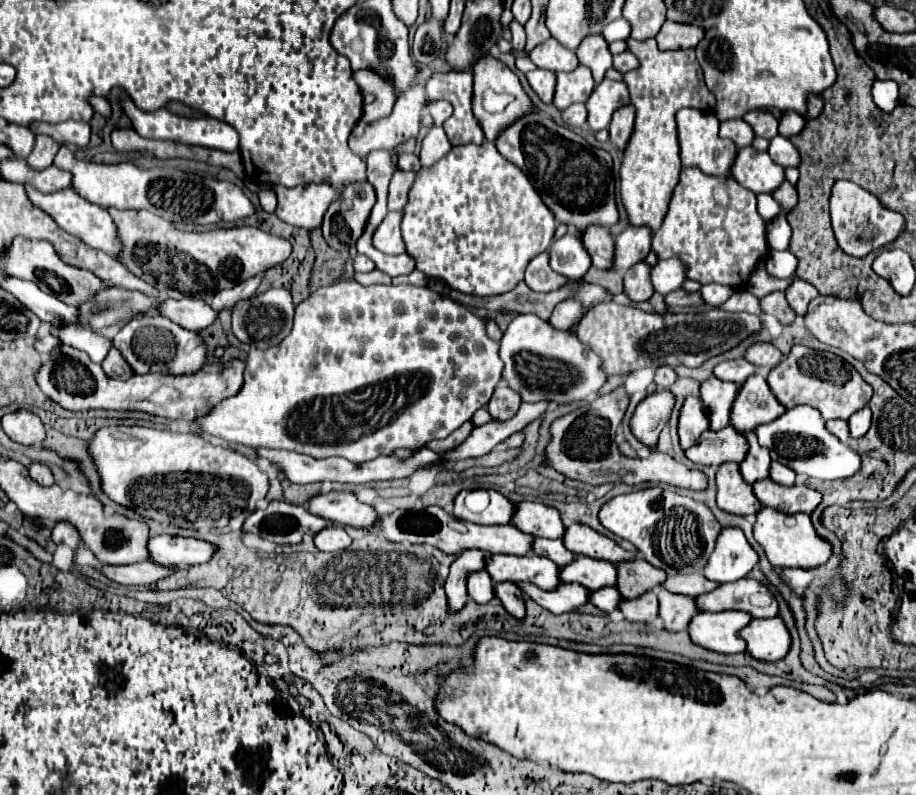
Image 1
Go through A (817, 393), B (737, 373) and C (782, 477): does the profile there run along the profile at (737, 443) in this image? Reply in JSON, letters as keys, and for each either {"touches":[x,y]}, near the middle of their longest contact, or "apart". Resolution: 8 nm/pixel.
{"A":"apart","B":"apart","C":"apart"}

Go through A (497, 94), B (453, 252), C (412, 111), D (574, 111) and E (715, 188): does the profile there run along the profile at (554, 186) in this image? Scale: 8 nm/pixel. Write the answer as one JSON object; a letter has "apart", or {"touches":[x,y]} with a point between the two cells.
{"A":{"touches":[513,122]},"B":{"touches":[529,179]},"C":"apart","D":{"touches":[567,126]},"E":"apart"}

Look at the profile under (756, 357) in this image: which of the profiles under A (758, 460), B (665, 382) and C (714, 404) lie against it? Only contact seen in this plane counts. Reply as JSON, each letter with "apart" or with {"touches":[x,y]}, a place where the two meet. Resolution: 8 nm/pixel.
{"A":"apart","B":"apart","C":"apart"}

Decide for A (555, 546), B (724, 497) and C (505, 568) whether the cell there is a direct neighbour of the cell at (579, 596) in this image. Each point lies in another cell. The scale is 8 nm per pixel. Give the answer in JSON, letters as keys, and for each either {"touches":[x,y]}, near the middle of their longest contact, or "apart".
{"A":"apart","B":"apart","C":{"touches":[539,586]}}

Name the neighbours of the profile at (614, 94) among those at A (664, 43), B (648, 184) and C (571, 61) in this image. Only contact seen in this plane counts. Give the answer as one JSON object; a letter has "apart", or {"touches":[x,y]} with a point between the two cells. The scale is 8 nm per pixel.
{"A":"apart","B":{"touches":[628,90]},"C":"apart"}

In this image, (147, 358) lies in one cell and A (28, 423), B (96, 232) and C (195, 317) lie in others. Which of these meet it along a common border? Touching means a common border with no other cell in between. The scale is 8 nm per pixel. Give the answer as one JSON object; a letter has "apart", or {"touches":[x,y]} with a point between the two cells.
{"A":"apart","B":"apart","C":{"touches":[177,323]}}

